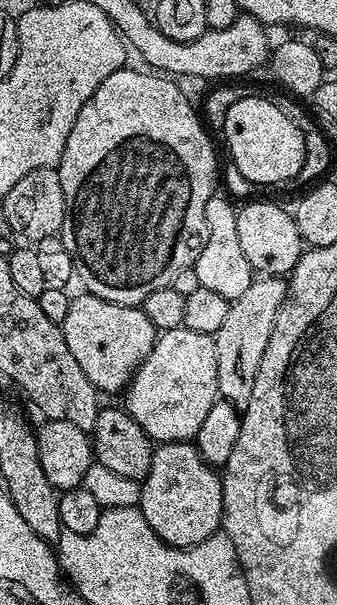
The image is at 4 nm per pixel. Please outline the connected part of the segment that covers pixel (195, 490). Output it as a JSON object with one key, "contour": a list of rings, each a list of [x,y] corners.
{"contour":[[[192,441],[162,442],[153,451],[151,472],[141,482],[139,508],[169,546],[194,546],[222,529],[222,475],[203,460]]]}

